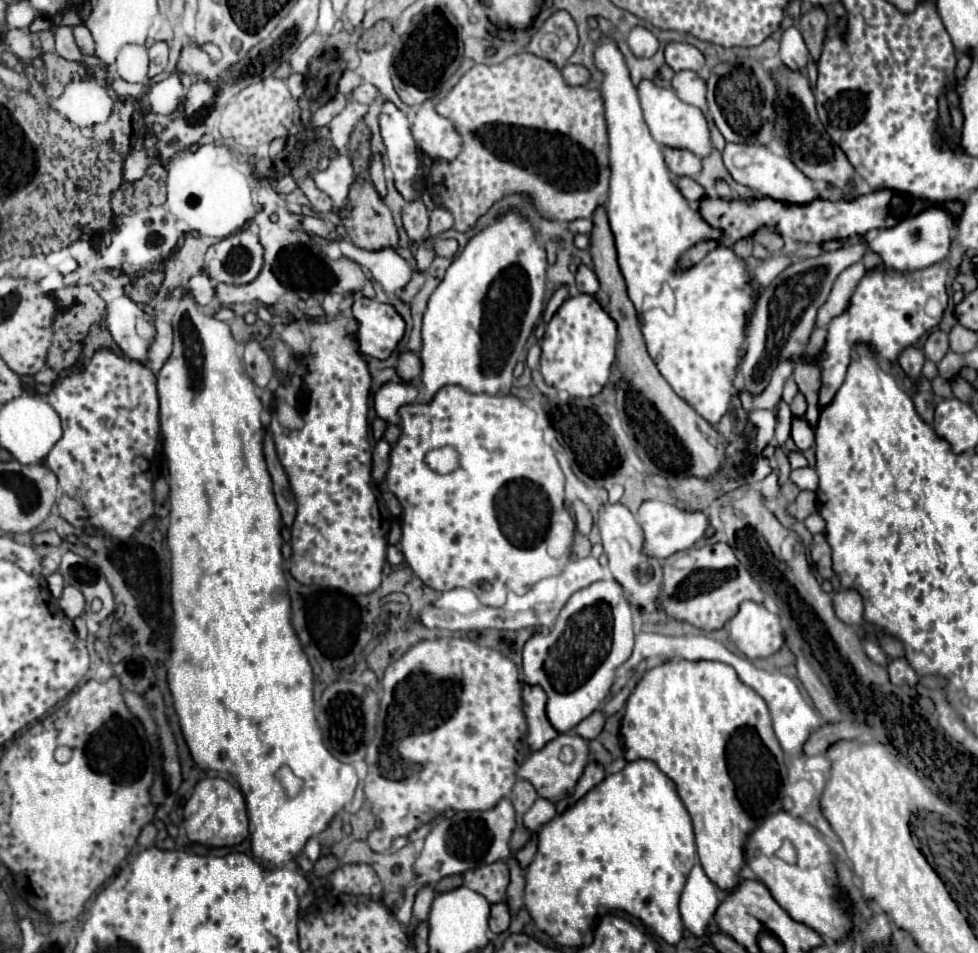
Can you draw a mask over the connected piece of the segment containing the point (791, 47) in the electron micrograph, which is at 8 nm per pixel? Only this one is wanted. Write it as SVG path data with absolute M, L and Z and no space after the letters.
M790 26L782 32L780 58L786 66L800 66L800 70L806 70L808 48L806 48L804 38L796 26Z

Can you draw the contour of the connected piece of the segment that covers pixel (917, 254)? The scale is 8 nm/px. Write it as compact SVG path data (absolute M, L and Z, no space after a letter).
M908 218L898 222L894 228L880 230L878 236L870 242L870 250L880 254L886 268L908 272L942 262L950 252L950 240L952 238L950 238L950 230L946 230L946 224L934 226L928 224L928 218Z

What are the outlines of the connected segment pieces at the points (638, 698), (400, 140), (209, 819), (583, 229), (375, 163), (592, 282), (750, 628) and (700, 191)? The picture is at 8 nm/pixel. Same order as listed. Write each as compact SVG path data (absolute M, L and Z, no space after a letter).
M672 660L642 674L626 702L622 734L626 738L626 760L652 760L676 784L694 822L698 856L706 876L726 892L736 888L736 882L740 882L740 868L746 864L744 844L750 832L766 816L782 810L784 782L788 776L786 758L776 742L764 700L724 662Z
M384 102L378 120L386 144L386 158L394 172L394 184L406 200L412 200L422 176L418 148L410 134L408 118L392 102Z
M204 778L194 786L182 810L182 824L192 842L206 846L236 846L248 836L248 814L242 792L224 778Z
M574 220L568 224L568 230L572 234L590 234L592 230L592 220Z
M374 154L372 156L372 162L370 162L370 178L376 186L376 190L386 196L386 184L384 184L384 160L380 154Z
M580 266L578 272L576 272L576 288L578 292L584 292L584 294L596 294L598 292L598 278L596 274L588 268L588 266Z
M756 602L740 604L738 614L728 622L728 632L734 646L750 660L776 654L788 640L780 616Z
M678 176L676 186L678 186L680 194L688 200L690 206L698 206L700 198L706 196L706 190L700 184L696 184L692 178L688 178L688 176Z

